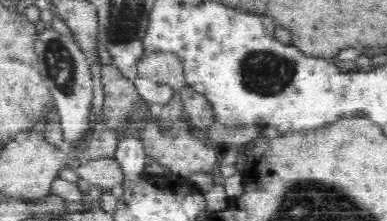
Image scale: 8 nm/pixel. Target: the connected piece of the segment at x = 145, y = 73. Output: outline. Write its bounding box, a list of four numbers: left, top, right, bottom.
[137,52,187,91]

